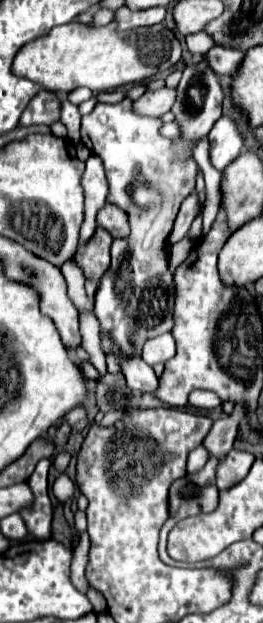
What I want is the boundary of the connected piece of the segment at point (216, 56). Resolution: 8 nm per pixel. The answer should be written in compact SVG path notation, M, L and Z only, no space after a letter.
M217 46L217 48L211 48L207 54L205 54L207 60L211 60L211 66L219 72L219 74L225 74L225 76L235 76L243 58L245 58L245 52L243 50L233 50L233 48L223 48L223 46Z

